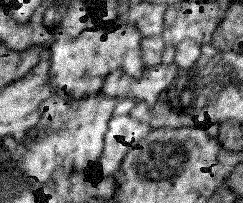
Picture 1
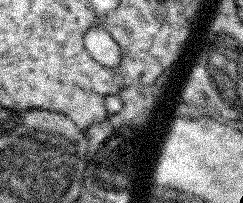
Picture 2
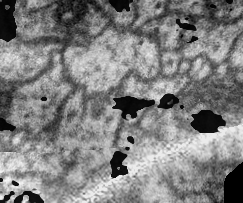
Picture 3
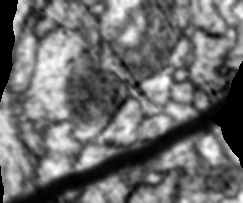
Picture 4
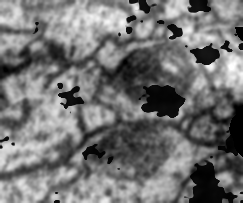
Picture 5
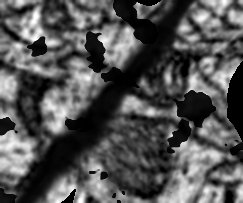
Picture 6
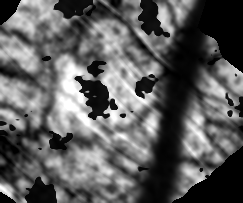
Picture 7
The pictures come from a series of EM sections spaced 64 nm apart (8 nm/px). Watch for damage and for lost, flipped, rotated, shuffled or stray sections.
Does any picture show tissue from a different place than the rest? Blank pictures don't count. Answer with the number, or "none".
2

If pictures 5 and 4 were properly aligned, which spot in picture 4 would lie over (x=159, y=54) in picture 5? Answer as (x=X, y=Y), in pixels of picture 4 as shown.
(x=168, y=37)

